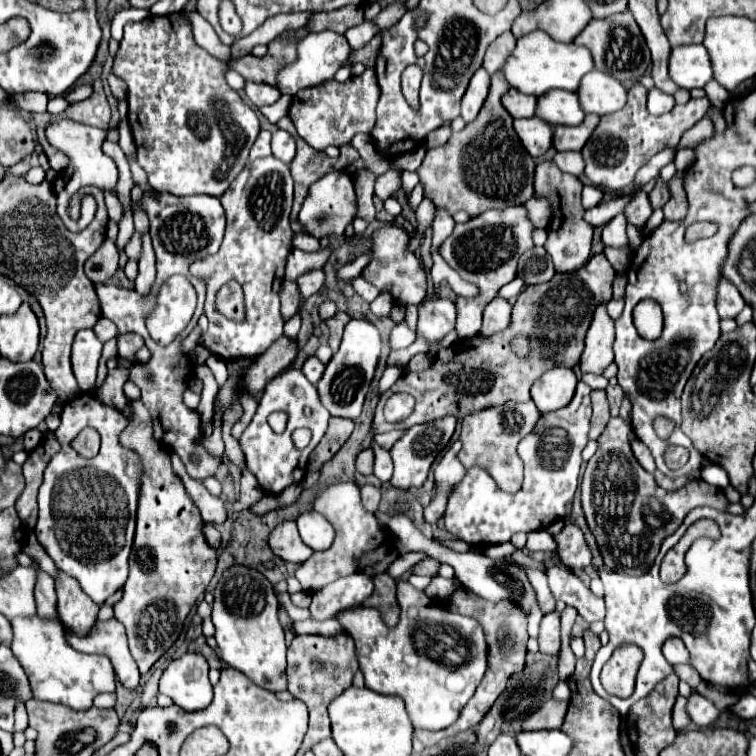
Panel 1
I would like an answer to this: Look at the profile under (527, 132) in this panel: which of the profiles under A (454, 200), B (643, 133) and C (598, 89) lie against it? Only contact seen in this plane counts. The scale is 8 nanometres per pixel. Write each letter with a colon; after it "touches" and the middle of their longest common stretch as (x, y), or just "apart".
A: touches (521, 141)
B: apart
C: apart

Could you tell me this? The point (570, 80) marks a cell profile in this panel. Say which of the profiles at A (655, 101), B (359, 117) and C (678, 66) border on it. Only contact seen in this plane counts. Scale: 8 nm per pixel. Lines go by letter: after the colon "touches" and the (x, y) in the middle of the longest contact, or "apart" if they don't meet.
A: apart
B: apart
C: apart

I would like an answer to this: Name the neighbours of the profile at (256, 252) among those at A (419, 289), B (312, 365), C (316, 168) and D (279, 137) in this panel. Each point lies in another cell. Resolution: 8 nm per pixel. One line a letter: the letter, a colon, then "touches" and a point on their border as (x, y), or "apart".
A: apart
B: apart
C: touches (292, 178)
D: touches (280, 159)

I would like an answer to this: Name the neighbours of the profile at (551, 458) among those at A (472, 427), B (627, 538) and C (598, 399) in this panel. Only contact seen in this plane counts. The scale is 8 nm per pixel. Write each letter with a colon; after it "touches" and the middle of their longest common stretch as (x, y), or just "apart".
A: touches (518, 457)
B: touches (579, 482)
C: touches (590, 416)

